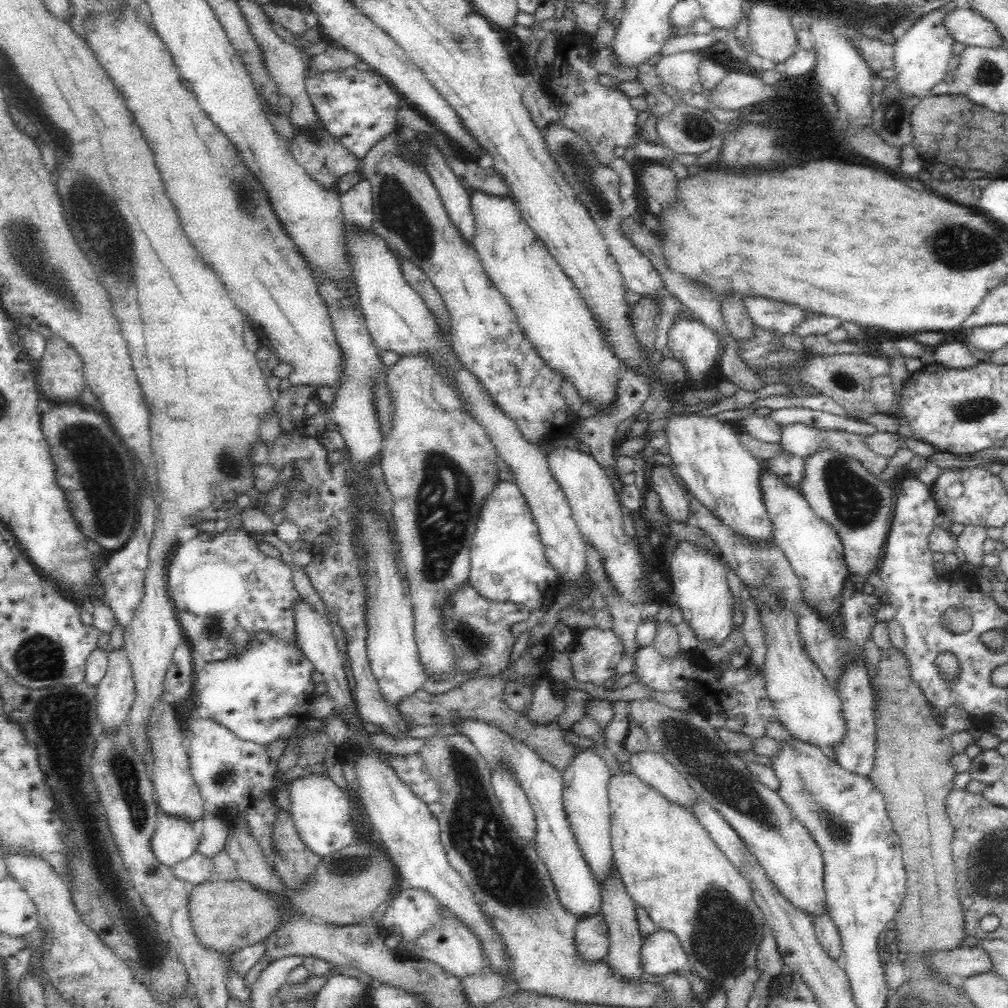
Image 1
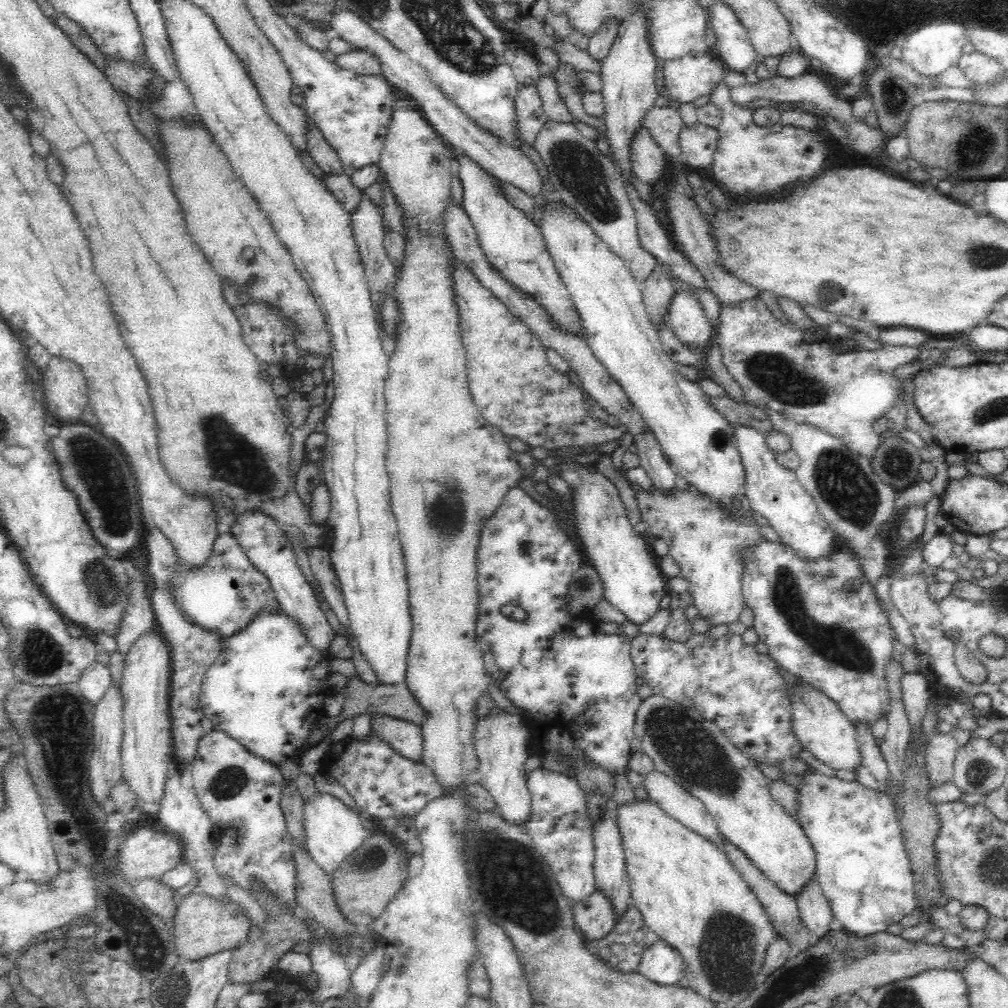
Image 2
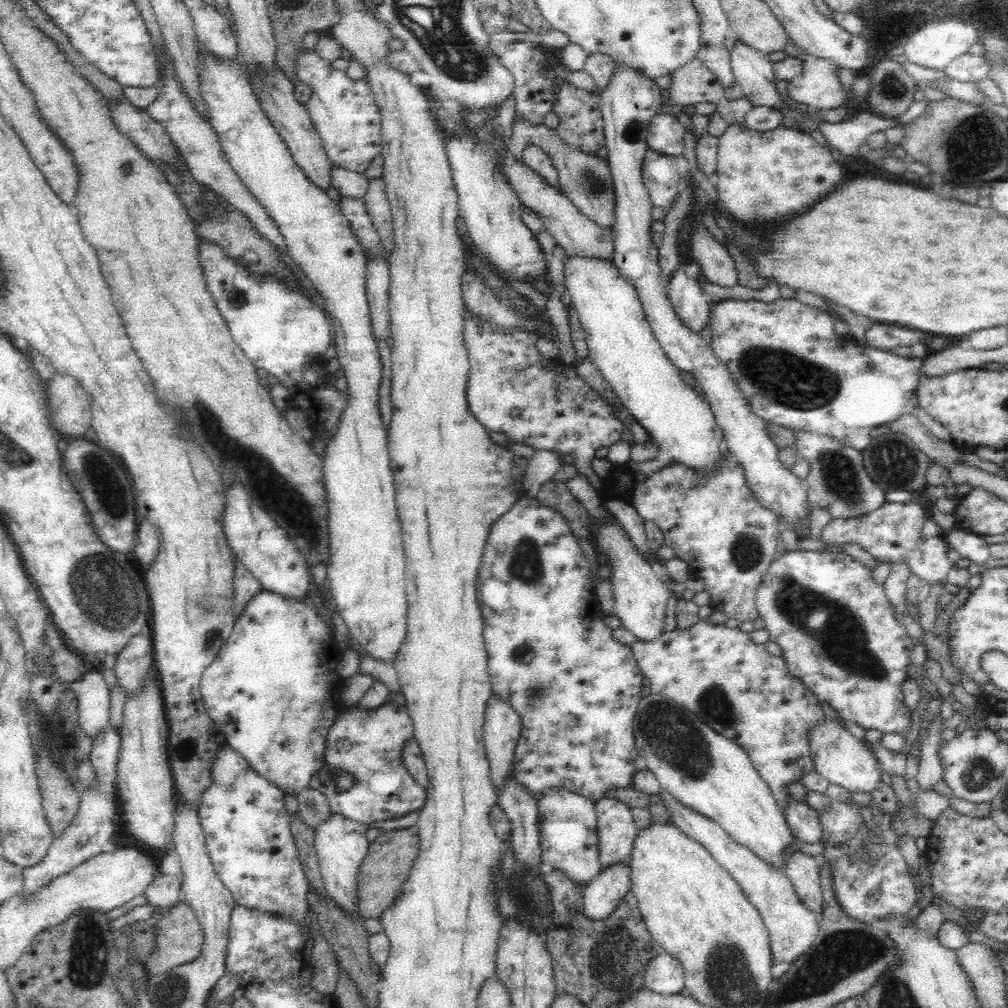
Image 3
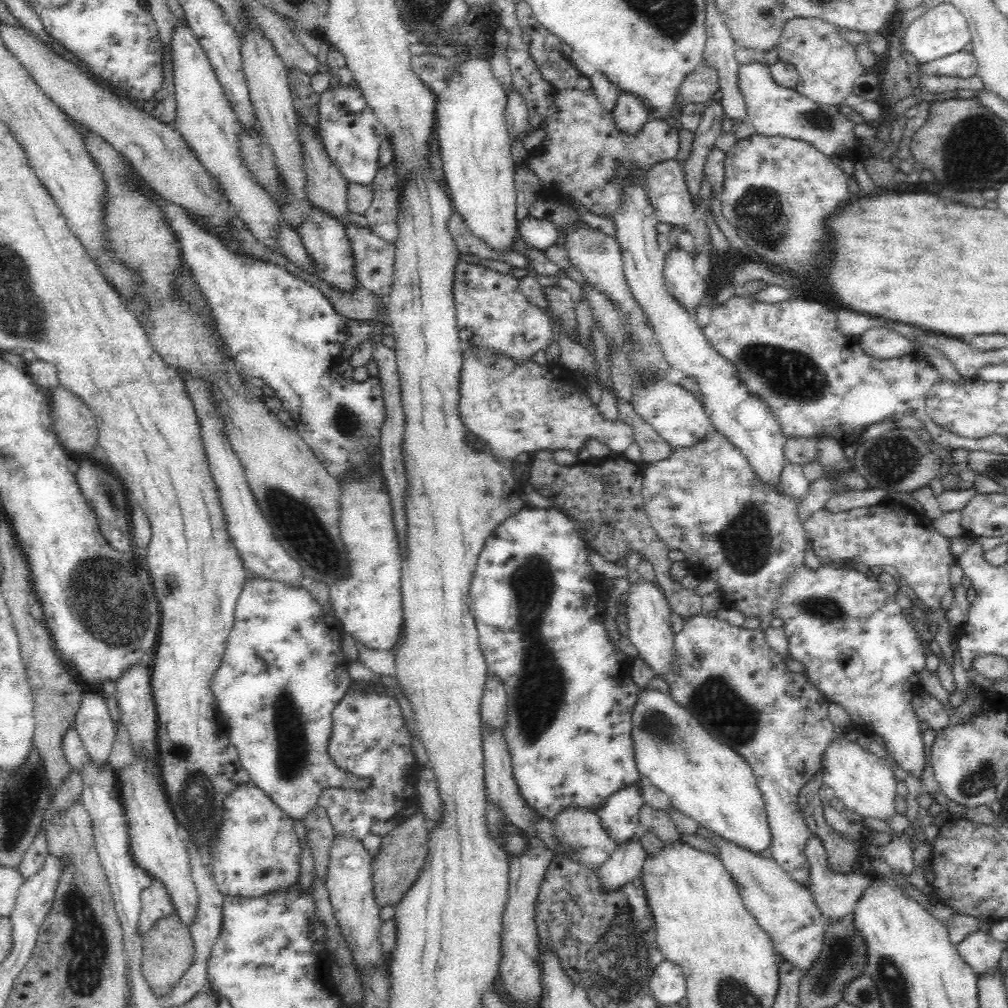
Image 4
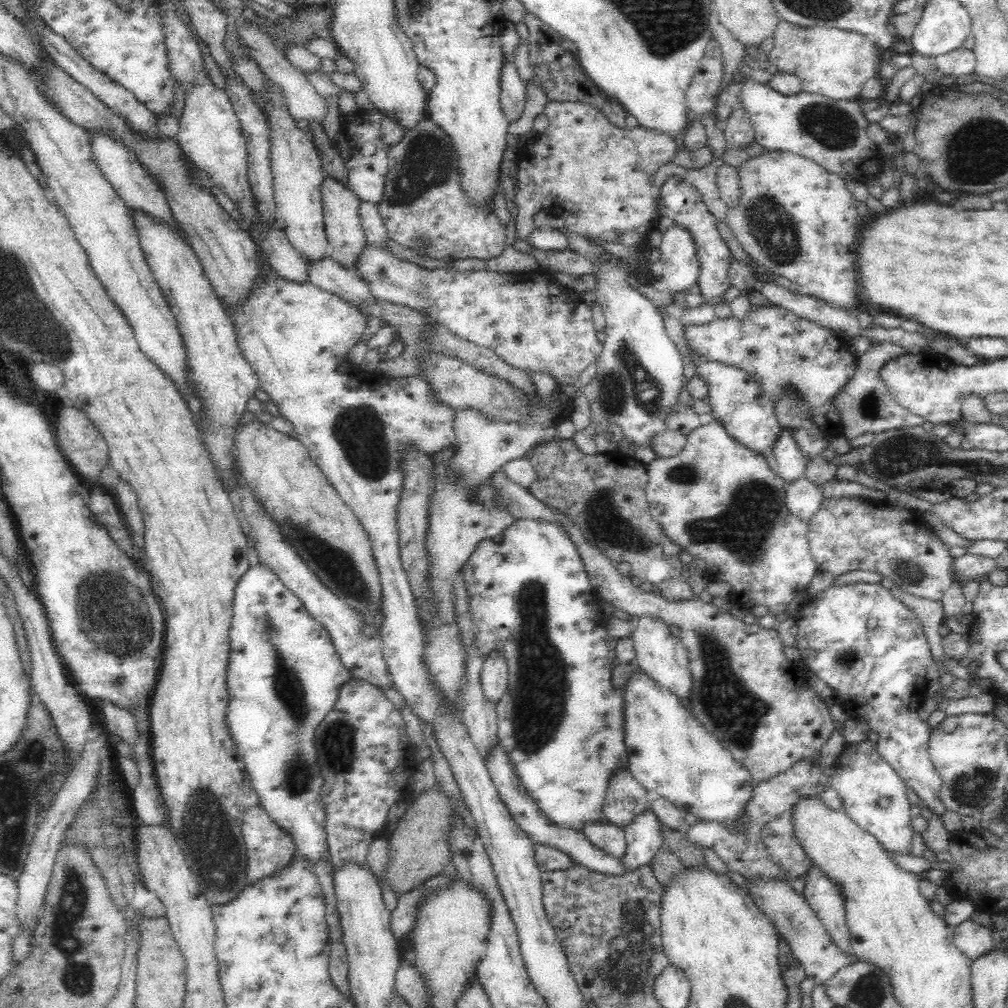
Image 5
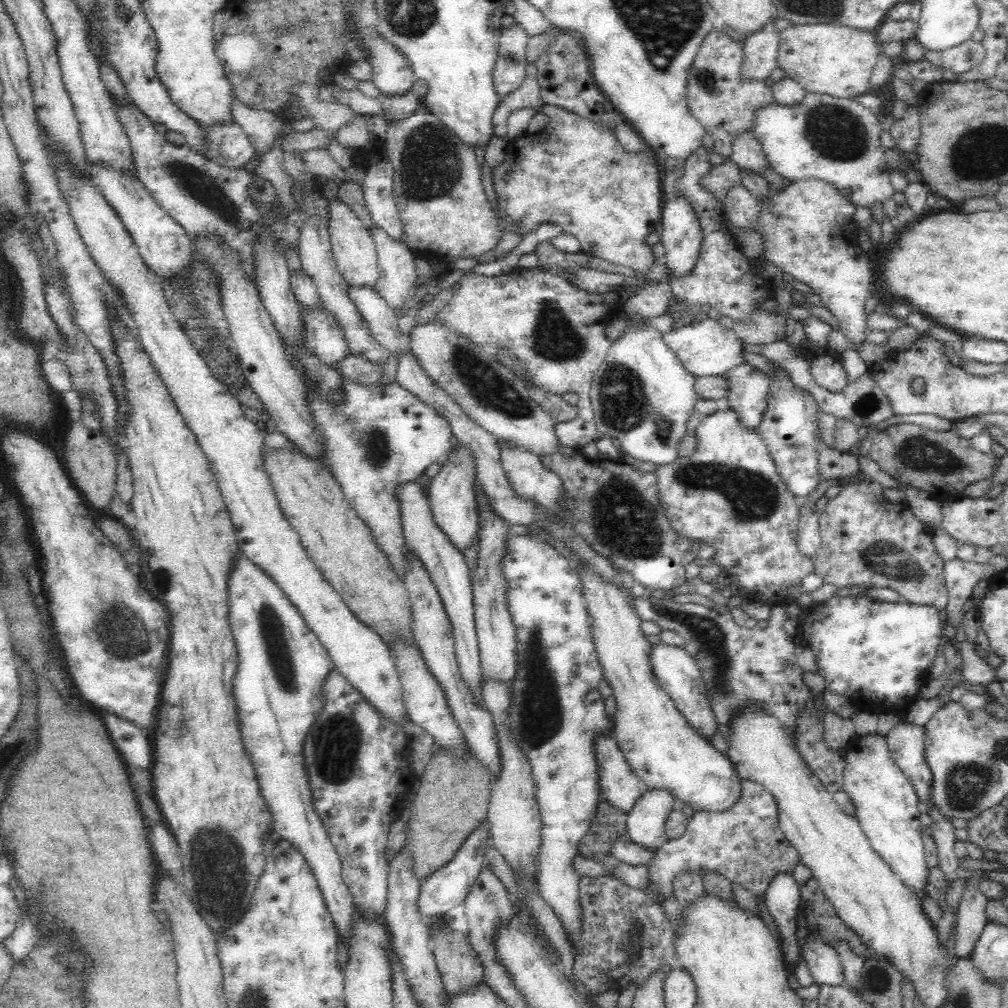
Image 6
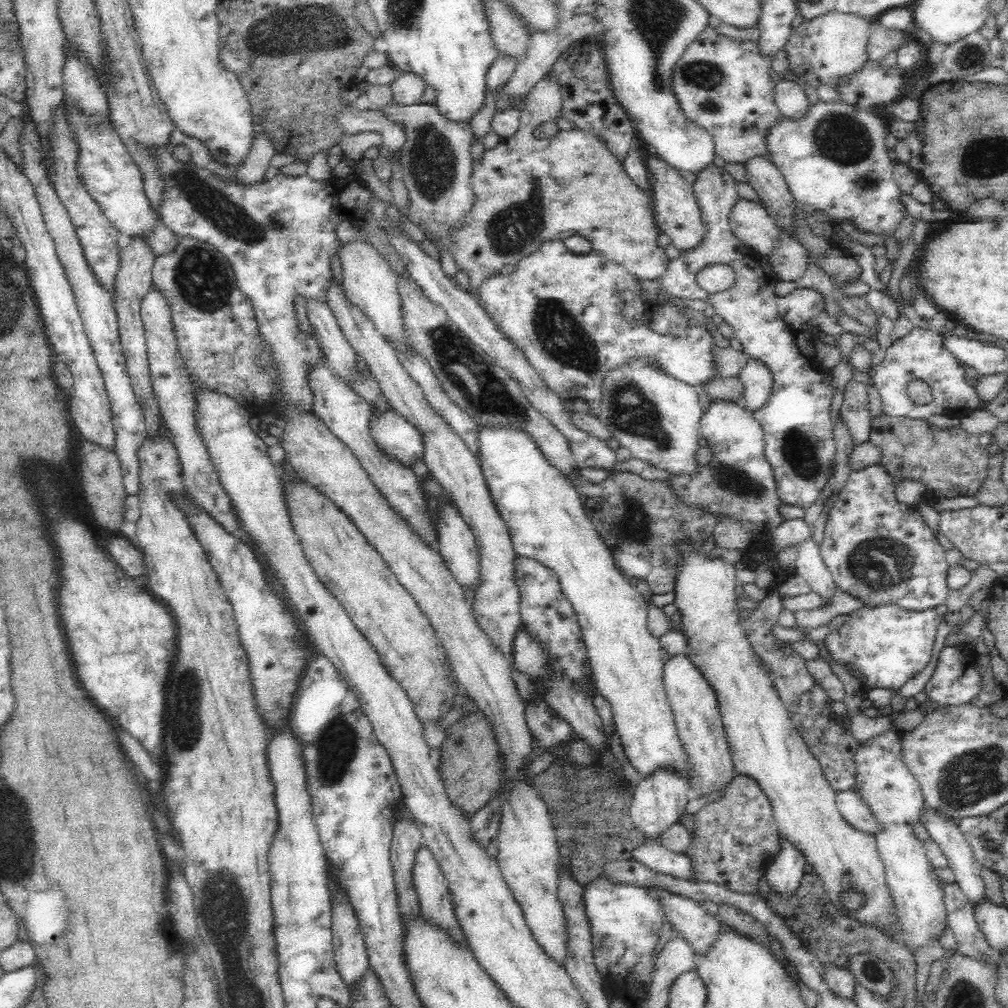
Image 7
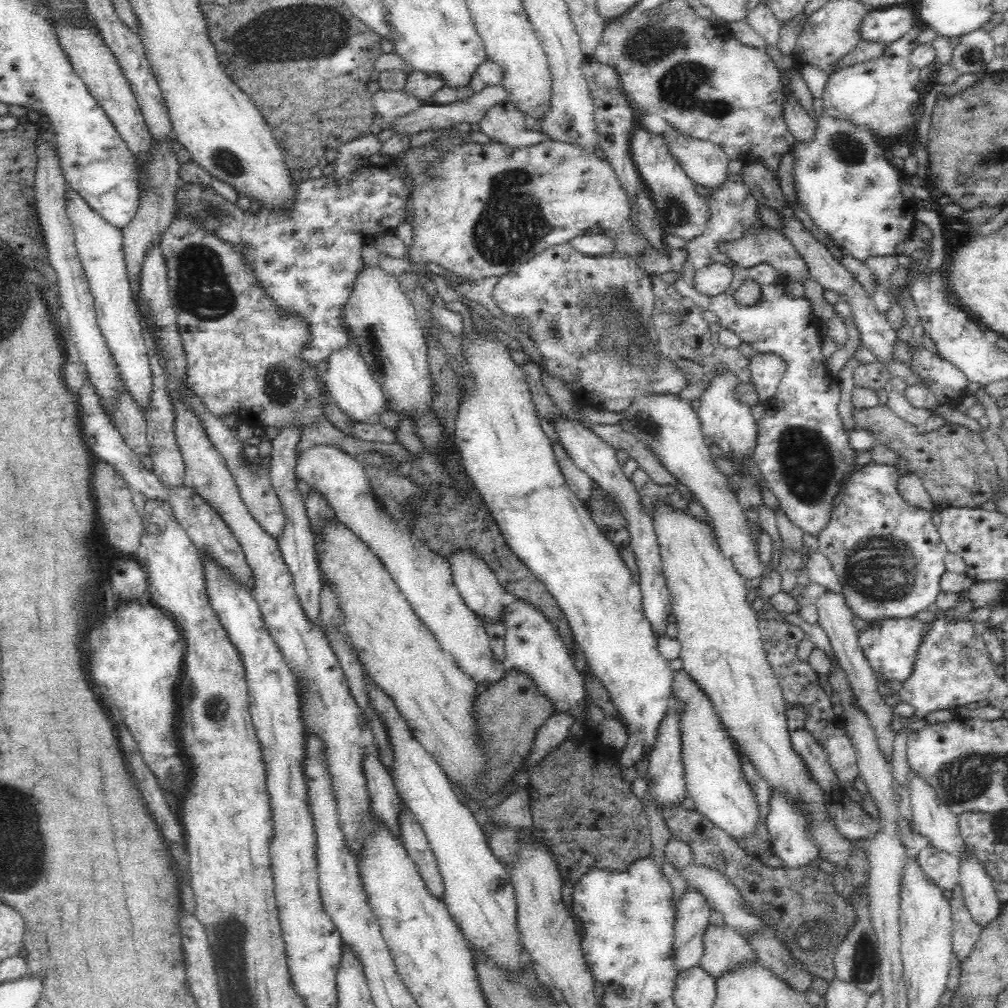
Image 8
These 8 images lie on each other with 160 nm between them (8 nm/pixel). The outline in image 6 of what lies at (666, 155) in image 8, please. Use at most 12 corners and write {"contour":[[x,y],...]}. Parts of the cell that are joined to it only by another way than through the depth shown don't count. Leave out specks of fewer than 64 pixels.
{"contour":[[662,193],[661,260],[692,273],[704,232],[687,198]]}

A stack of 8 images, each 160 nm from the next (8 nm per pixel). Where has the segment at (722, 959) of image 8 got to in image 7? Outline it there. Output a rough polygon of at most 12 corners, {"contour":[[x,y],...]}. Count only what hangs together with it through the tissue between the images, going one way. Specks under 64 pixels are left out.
{"contour":[[647,886],[666,922],[705,955],[722,922],[696,901]]}

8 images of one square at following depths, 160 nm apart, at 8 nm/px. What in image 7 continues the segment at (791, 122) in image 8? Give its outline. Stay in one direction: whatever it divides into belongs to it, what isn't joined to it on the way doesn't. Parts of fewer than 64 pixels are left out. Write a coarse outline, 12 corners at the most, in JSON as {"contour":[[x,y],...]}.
{"contour":[[783,79],[774,87],[783,117],[800,120],[808,112],[804,90]]}

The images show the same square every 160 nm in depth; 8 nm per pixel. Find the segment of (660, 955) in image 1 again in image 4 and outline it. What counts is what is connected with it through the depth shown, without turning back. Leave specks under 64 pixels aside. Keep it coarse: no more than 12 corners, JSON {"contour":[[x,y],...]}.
{"contour":[[664,959],[649,980],[662,1006],[687,996],[681,967]]}

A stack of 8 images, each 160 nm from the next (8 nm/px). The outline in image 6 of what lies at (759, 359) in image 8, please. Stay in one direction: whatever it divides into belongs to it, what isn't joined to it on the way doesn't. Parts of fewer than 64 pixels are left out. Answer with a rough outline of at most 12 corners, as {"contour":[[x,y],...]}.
{"contour":[[748,364],[729,378],[730,408],[757,429],[767,404],[768,375]]}

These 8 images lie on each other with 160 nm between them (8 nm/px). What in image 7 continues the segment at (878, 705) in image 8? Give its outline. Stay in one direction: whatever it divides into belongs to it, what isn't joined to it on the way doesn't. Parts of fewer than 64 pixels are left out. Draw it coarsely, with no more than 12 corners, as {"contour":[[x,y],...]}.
{"contour":[[811,538],[799,543],[794,573],[827,605],[838,590]]}

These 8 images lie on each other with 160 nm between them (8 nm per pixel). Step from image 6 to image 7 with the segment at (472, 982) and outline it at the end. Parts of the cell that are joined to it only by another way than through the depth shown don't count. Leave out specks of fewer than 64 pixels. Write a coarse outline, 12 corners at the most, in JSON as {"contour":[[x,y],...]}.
{"contour":[[421,844],[412,882],[419,912],[466,945],[452,913],[444,875]]}

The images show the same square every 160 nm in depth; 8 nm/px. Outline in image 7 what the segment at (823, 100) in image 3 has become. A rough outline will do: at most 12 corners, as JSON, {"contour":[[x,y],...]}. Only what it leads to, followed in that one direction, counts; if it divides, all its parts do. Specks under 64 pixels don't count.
{"contour":[[838,11],[801,20],[789,70],[838,86],[868,60],[872,20]]}

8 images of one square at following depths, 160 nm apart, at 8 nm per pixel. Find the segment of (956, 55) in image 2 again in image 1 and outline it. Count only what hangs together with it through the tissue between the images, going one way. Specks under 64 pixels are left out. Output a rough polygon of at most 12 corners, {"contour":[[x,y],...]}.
{"contour":[[932,9],[895,42],[902,93],[919,99],[947,74],[954,38]]}

